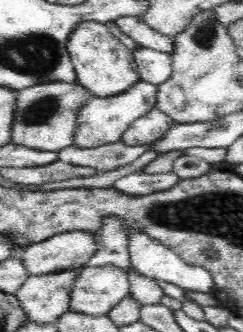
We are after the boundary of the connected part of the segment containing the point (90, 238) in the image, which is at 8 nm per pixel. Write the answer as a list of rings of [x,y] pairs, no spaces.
[[[77,229],[30,244],[17,257],[23,259],[27,276],[49,275],[85,266],[95,256],[97,246],[95,233]]]

